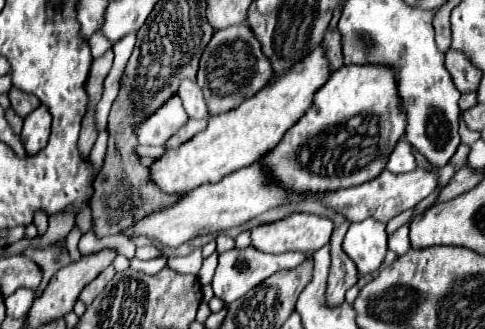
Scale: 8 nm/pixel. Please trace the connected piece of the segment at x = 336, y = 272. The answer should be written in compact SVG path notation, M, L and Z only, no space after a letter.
M349 223L335 225L331 233L331 241L329 241L329 247L331 247L331 267L329 267L329 279L327 279L329 305L341 305L345 301L347 289L359 281L355 263L349 259L349 255L341 247L347 229L349 229Z

